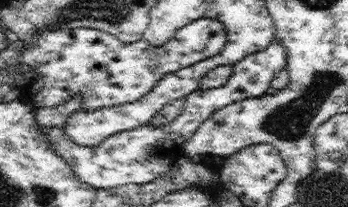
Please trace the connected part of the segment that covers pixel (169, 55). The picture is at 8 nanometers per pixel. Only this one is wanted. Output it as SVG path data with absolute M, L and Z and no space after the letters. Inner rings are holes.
M207 18L183 26L163 46L149 46L149 42L143 38L131 44L123 44L119 38L107 32L89 28L43 28L37 32L33 42L23 44L19 56L19 68L23 76L21 80L25 82L27 92L23 94L23 102L31 104L31 108L51 108L63 106L69 98L79 96L81 108L85 112L95 112L105 106L139 102L167 74L189 68L195 62L203 62L205 58L219 54L225 46L225 40L227 36L223 26Z

